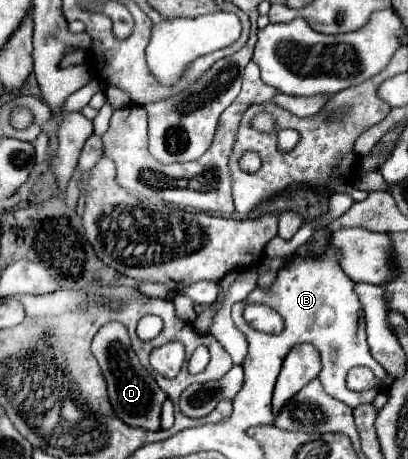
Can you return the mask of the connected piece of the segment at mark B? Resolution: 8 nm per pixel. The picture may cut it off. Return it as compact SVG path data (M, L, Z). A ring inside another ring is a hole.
M328 244L320 256L296 256L288 266L284 266L278 272L278 278L268 292L256 288L254 292L250 292L250 296L246 296L246 300L232 306L232 318L236 322L236 328L244 332L250 344L248 356L242 364L244 386L234 400L234 412L232 412L232 420L238 428L246 430L250 426L274 424L272 406L270 406L272 390L284 358L296 344L314 344L318 348L322 362L318 378L330 396L338 398L350 408L356 408L360 404L370 404L376 398L376 394L380 392L378 388L352 392L346 386L346 374L354 366L368 366L378 382L386 378L386 370L372 358L370 348L366 344L364 312L358 294L354 290L354 284L356 282L352 282L342 272L342 266L338 264L338 252L334 252L334 248L330 248ZM246 304L266 304L272 310L276 310L284 318L284 330L280 334L264 334L254 328L246 328L246 320L242 316Z

